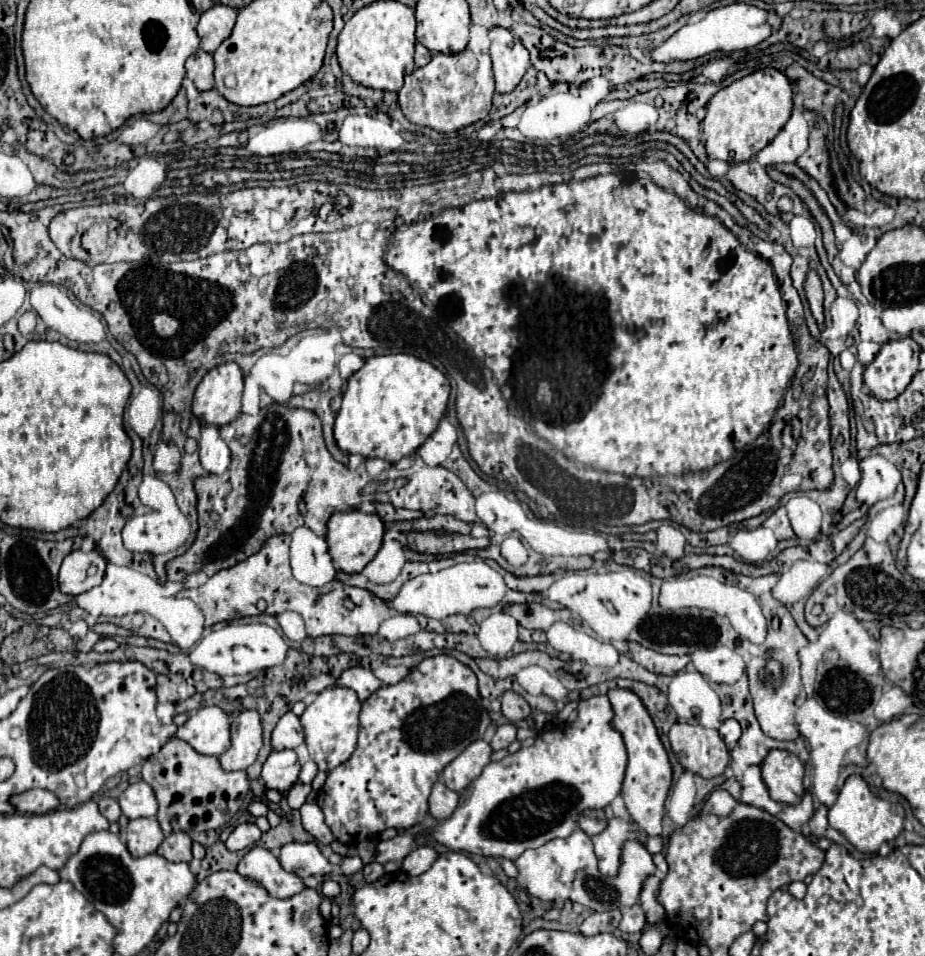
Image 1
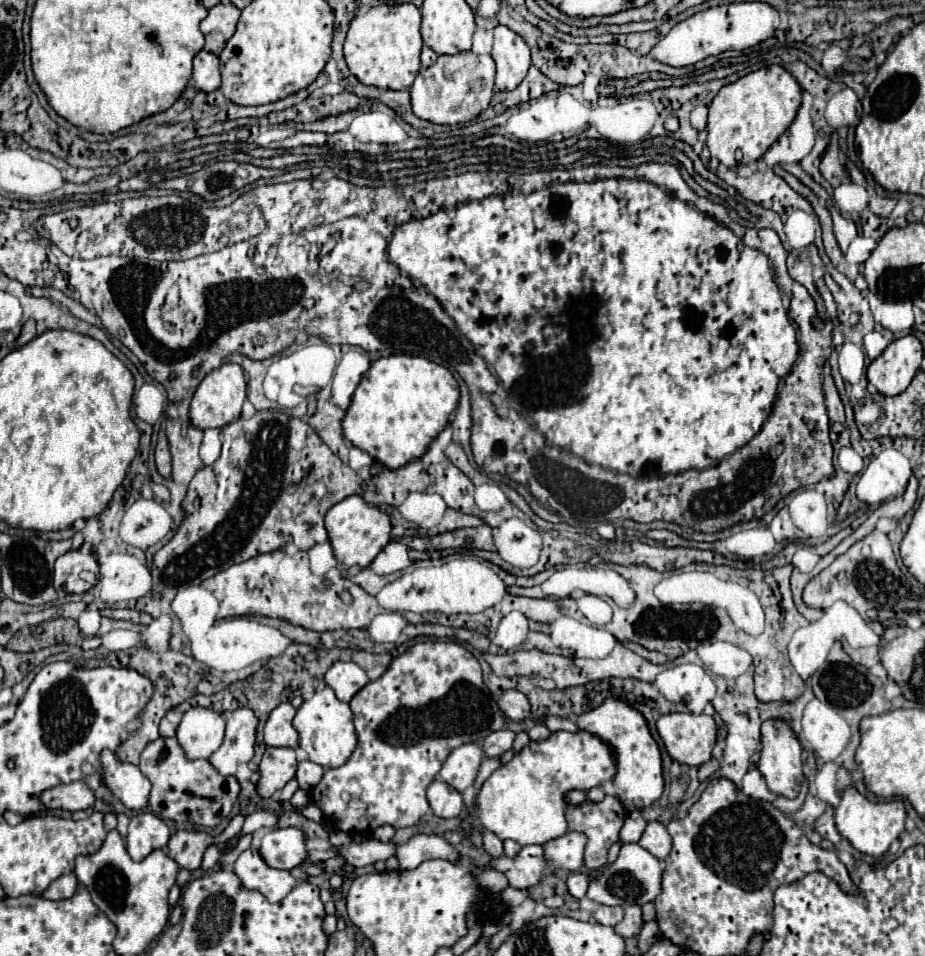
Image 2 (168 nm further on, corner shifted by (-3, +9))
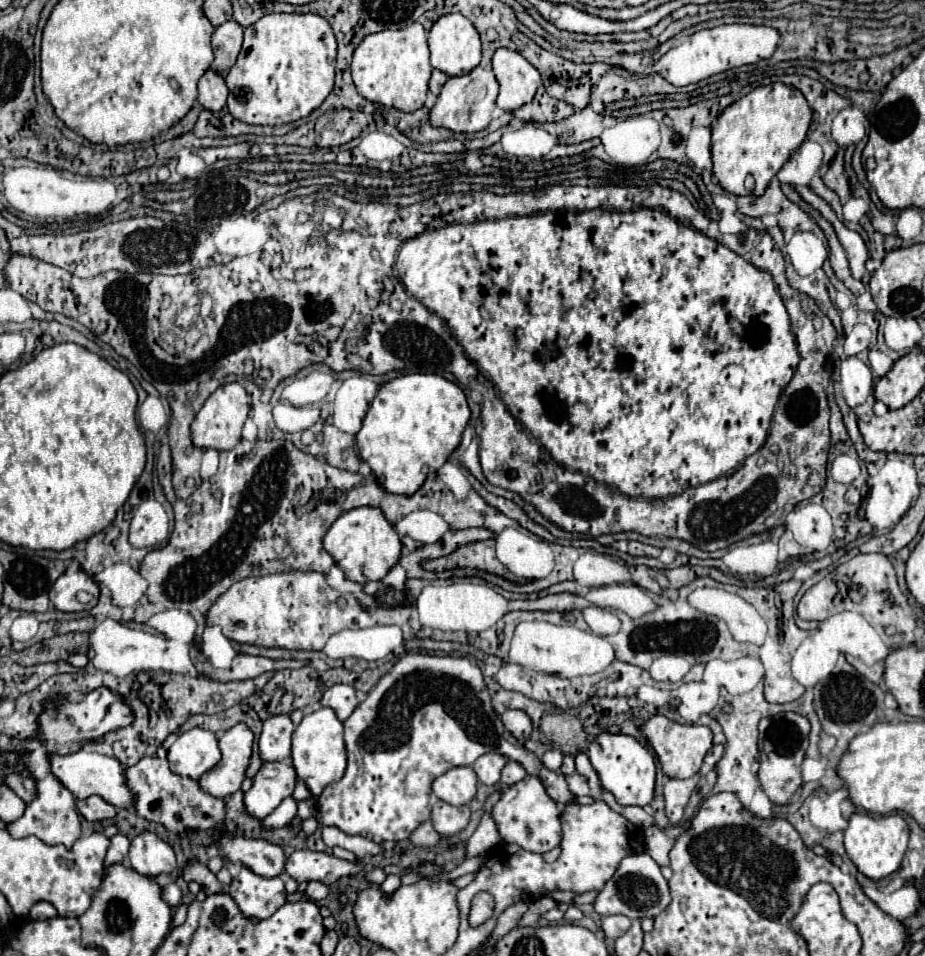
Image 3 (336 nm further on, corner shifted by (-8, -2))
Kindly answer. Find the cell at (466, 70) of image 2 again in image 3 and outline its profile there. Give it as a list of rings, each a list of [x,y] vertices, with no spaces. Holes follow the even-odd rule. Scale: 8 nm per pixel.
[[[482,67],[472,69],[466,75],[450,77],[436,101],[430,109],[430,121],[436,127],[446,127],[456,133],[476,133],[488,127],[492,121],[492,109],[496,107],[498,97],[498,81],[492,71],[480,71]]]

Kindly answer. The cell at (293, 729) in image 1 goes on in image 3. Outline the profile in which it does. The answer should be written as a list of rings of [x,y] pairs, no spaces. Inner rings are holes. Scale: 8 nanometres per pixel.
[[[288,715],[270,717],[264,721],[262,735],[258,739],[258,751],[262,761],[286,761],[290,757],[290,737],[294,723]]]

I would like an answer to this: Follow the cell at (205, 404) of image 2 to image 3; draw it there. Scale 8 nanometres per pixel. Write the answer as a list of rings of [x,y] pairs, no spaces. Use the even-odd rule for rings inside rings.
[[[226,383],[218,387],[198,411],[196,419],[192,421],[192,443],[200,449],[216,449],[216,451],[230,451],[240,441],[240,433],[244,421],[248,419],[250,411],[250,397],[240,383]]]

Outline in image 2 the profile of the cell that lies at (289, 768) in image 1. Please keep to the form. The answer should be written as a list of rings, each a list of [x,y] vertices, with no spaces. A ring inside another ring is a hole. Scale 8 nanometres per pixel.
[[[267,748],[259,764],[261,780],[257,792],[261,796],[273,796],[281,790],[297,772],[297,760],[293,748]]]

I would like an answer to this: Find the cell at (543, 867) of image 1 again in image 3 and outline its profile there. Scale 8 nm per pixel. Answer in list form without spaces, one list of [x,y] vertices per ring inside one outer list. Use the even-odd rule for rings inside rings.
[[[640,853],[624,857],[620,861],[616,875],[598,893],[594,909],[600,915],[626,915],[630,919],[642,919],[642,917],[656,917],[668,907],[668,903],[670,903],[668,881],[660,873],[658,863],[648,853]]]

